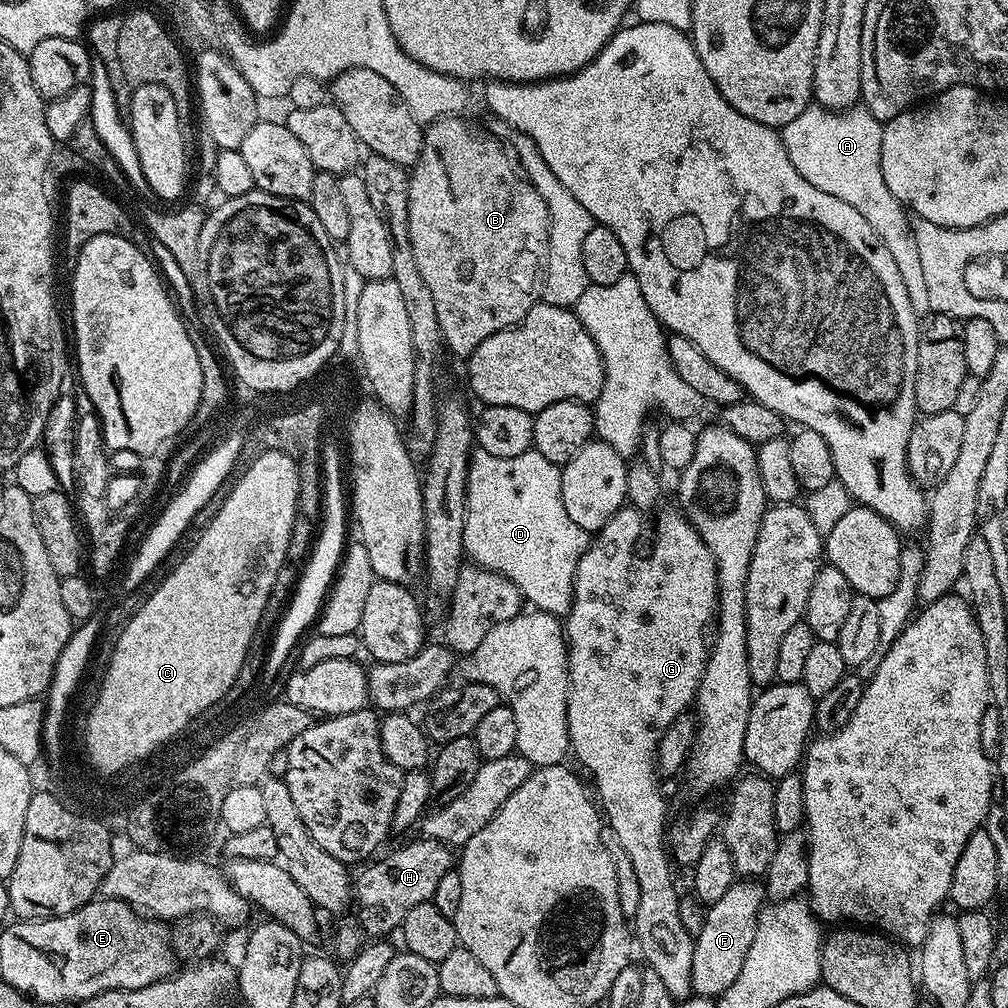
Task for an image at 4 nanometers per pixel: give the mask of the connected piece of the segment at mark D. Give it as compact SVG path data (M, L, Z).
M487 450L473 451L472 461L468 463L464 554L476 567L512 580L521 597L532 603L529 605L533 609L564 618L572 608L572 587L578 562L588 549L590 540L587 535L578 534L574 522L570 522L566 506L558 502L557 485L544 481L544 468L546 462L535 450L517 456L495 456Z

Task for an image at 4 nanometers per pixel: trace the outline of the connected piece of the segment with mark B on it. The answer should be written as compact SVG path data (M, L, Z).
M463 115L443 116L424 128L420 157L412 165L408 178L410 246L434 298L445 349L461 358L472 356L490 334L519 324L535 304L541 303L550 238L548 207L542 194L522 178L495 136L479 132L464 119Z

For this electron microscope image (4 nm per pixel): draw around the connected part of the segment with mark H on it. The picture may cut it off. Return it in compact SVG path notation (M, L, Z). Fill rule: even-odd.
M419 839L412 840L409 844L404 844L401 848L394 849L389 856L384 856L381 860L373 859L367 865L369 868L360 877L358 875L355 877L354 912L356 908L356 920L360 924L344 924L337 930L336 937L332 940L332 948L341 956L341 958L339 957L341 961L347 962L351 960L352 956L365 943L366 938L384 938L389 935L387 932L395 933L399 929L401 922L406 918L406 914L410 914L410 910L414 910L414 906L429 903L434 890L438 887L438 881L447 872L453 871L454 852L449 845L437 840Z

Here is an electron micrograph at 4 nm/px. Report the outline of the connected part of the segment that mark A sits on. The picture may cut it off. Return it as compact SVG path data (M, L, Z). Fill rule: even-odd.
M813 102L809 104L794 122L790 122L782 130L786 154L790 162L794 162L794 170L810 182L810 186L818 186L818 190L838 198L838 202L846 202L846 206L854 206L866 222L882 238L886 250L890 250L894 262L898 266L898 274L902 274L902 282L906 285L906 294L910 297L910 306L914 306L917 317L923 318L930 312L930 297L926 290L926 277L922 275L922 261L918 255L918 242L914 242L910 213L894 194L890 194L890 186L886 186L886 178L882 178L882 130L884 124L870 110L863 106L845 108L842 112L832 112Z

